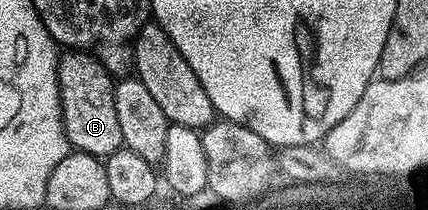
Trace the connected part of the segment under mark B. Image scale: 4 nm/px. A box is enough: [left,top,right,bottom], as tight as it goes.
[58,49,124,160]

